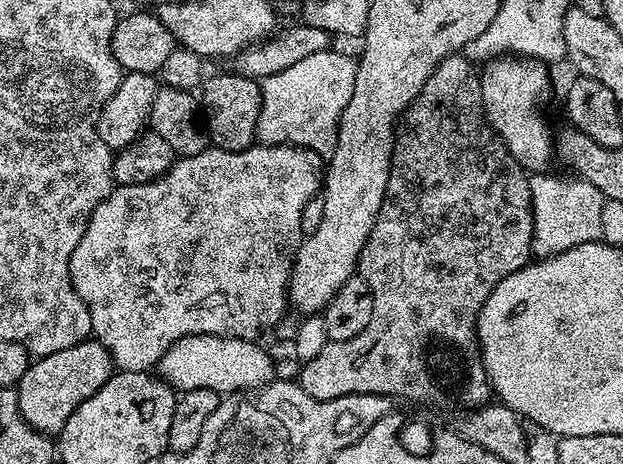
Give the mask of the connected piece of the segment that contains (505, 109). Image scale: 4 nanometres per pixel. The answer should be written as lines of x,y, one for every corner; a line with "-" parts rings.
502,56
490,58
484,63
480,71
481,105
486,119
493,127
493,133
509,147
509,155
516,160
527,172
545,172
550,169
549,161
555,158
555,134
549,131
549,122
537,109
545,102
549,94
549,70
544,62
537,62
533,58
520,56

